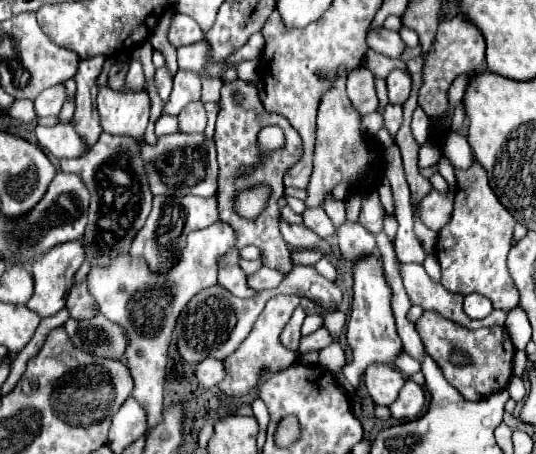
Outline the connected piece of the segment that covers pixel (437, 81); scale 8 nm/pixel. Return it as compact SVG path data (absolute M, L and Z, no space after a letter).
M455 16L451 20L449 18L441 20L435 46L427 54L427 62L425 62L425 70L423 70L423 86L419 90L419 106L425 110L425 114L433 120L449 116L447 90L449 90L451 82L459 74L465 74L467 70L477 70L483 62L485 62L485 38L481 36L481 30L463 16Z

